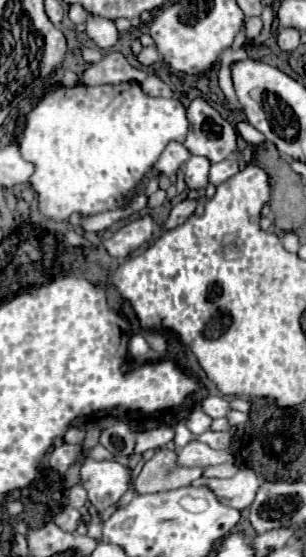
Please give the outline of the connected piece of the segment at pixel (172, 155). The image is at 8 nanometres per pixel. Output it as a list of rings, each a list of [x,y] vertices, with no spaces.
[[[169,143],[165,147],[165,151],[161,153],[159,161],[153,167],[155,177],[163,177],[163,175],[171,177],[171,175],[175,175],[187,163],[189,157],[191,157],[191,153],[181,143]]]

